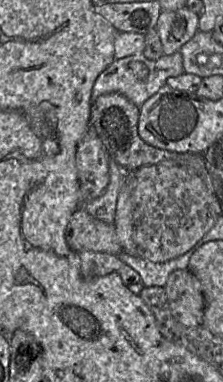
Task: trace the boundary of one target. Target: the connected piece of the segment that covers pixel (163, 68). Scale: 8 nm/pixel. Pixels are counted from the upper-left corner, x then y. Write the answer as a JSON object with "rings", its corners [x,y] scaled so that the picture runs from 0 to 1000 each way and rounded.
{"rings":[[[803,136],[731,141],[713,154],[673,157],[641,139],[605,139],[556,152],[516,154],[435,204],[417,228],[417,262],[475,243],[534,243],[619,280],[744,223],[762,202],[825,188],[821,149]]]}

